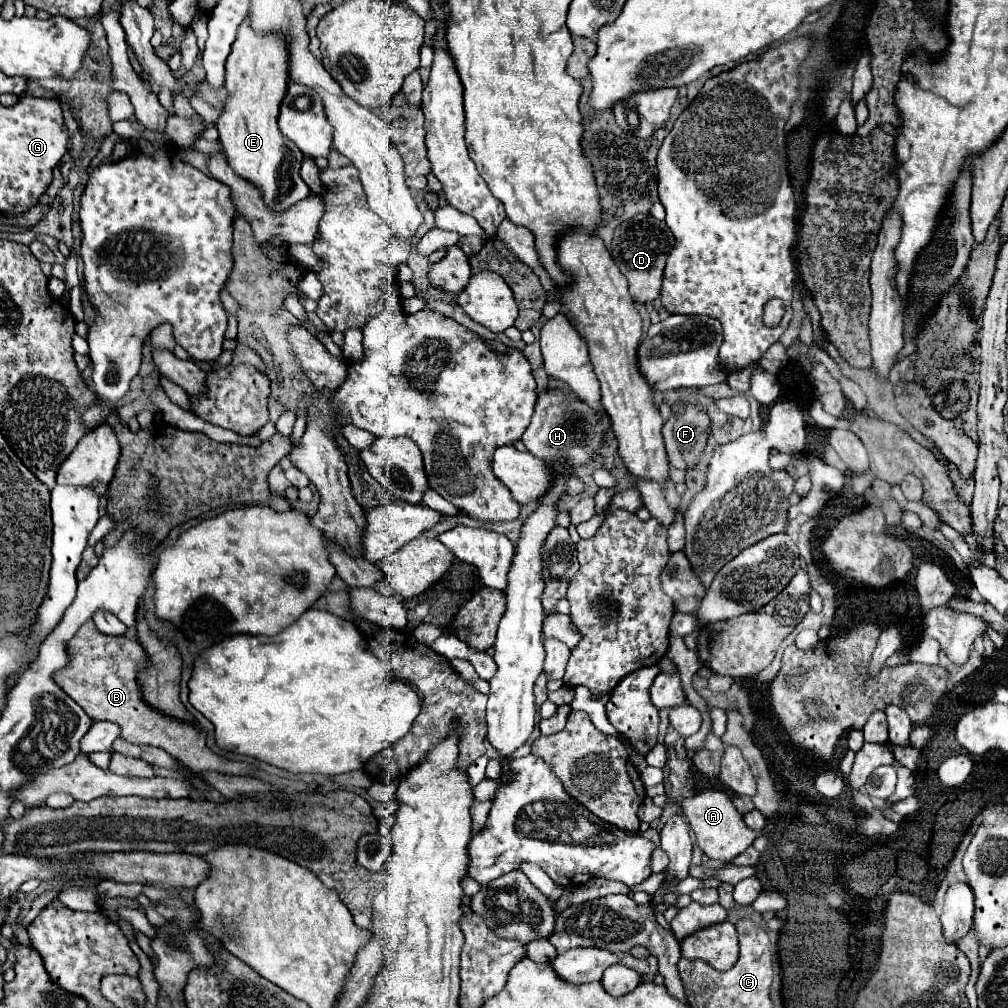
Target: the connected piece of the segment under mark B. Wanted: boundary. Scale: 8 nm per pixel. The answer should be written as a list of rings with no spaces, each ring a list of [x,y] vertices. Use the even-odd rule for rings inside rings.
[[[89,620],[81,630],[77,630],[73,642],[69,642],[69,662],[53,674],[53,680],[57,680],[61,690],[71,696],[91,720],[115,722],[121,728],[121,738],[127,742],[163,748],[195,772],[215,770],[221,774],[245,776],[253,770],[245,762],[231,762],[211,752],[205,744],[205,732],[193,724],[177,722],[147,706],[137,684],[137,672],[141,666],[145,666],[145,650],[137,640],[129,636],[105,636],[93,626],[93,620]]]

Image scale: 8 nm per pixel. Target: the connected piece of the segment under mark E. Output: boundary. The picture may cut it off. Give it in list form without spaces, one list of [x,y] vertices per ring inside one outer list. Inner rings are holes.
[[[245,16],[237,28],[237,38],[225,68],[225,88],[229,94],[223,114],[217,120],[217,130],[229,166],[261,190],[263,200],[271,210],[283,212],[309,196],[309,188],[299,176],[303,154],[277,126],[279,106],[289,84],[289,52],[285,50],[285,42],[273,38],[273,34],[253,34],[253,30],[249,30],[249,16]]]

